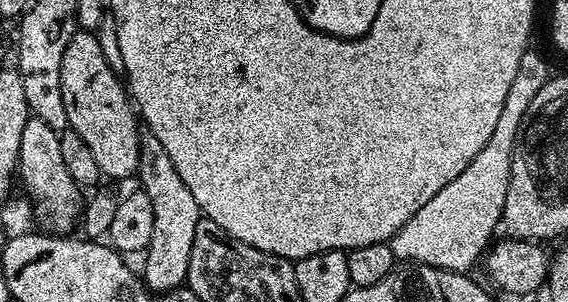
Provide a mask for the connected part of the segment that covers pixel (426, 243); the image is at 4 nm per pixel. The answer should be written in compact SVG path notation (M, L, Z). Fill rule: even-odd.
M529 51L521 55L521 63L517 66L517 76L514 77L509 87L505 107L501 107L501 119L497 119L497 128L493 130L493 139L489 139L489 143L485 143L485 147L477 151L477 159L473 159L473 163L469 163L469 167L465 167L465 171L461 171L461 175L457 175L453 183L445 183L445 187L441 187L441 191L437 191L437 195L433 195L433 199L429 199L429 203L425 203L425 207L417 211L417 215L413 215L413 219L409 219L409 223L405 223L401 231L392 235L389 244L396 262L452 269L454 273L467 273L470 265L478 257L480 260L484 256L485 250L492 244L496 236L494 235L495 228L499 229L503 221L505 197L509 190L510 164L513 163L514 143L517 139L518 128L521 127L521 121L525 118L529 103L536 98L541 87L546 85L548 78L547 61L541 54Z

